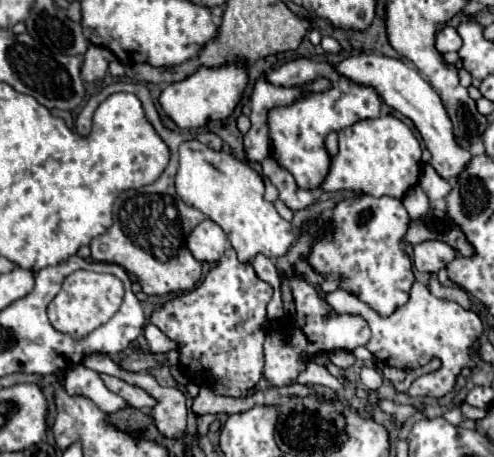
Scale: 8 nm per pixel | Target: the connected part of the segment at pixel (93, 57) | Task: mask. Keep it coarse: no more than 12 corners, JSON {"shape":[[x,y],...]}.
{"shape":[[90,46],[84,54],[82,78],[102,80],[114,54],[108,48]]}

